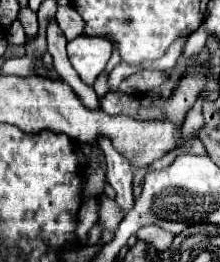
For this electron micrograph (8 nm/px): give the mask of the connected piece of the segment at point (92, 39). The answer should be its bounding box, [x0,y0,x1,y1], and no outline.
[67,36,111,84]

